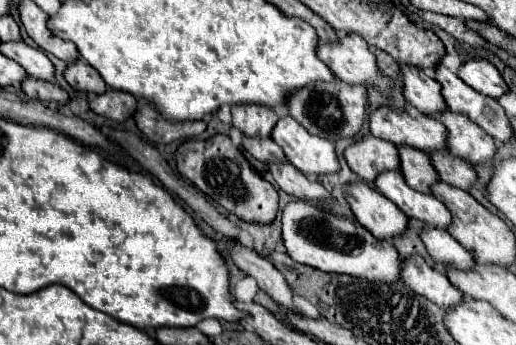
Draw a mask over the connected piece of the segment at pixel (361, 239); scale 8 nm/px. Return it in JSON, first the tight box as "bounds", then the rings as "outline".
{"bounds":[283,201,401,283],"outline":[[[293,201],[283,209],[283,241],[297,263],[329,273],[347,273],[371,283],[401,281],[401,257],[393,243],[377,241],[357,221],[329,215],[309,201]]]}

